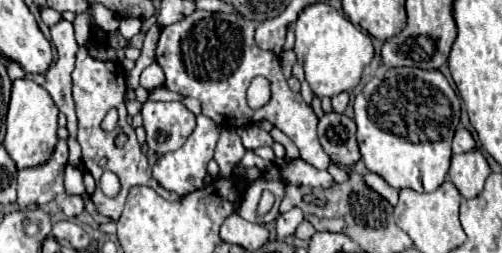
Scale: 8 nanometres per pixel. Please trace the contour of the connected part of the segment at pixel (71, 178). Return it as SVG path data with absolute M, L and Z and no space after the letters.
M67 166L65 168L65 190L69 196L75 194L85 194L85 184L83 184L83 174L79 168Z

